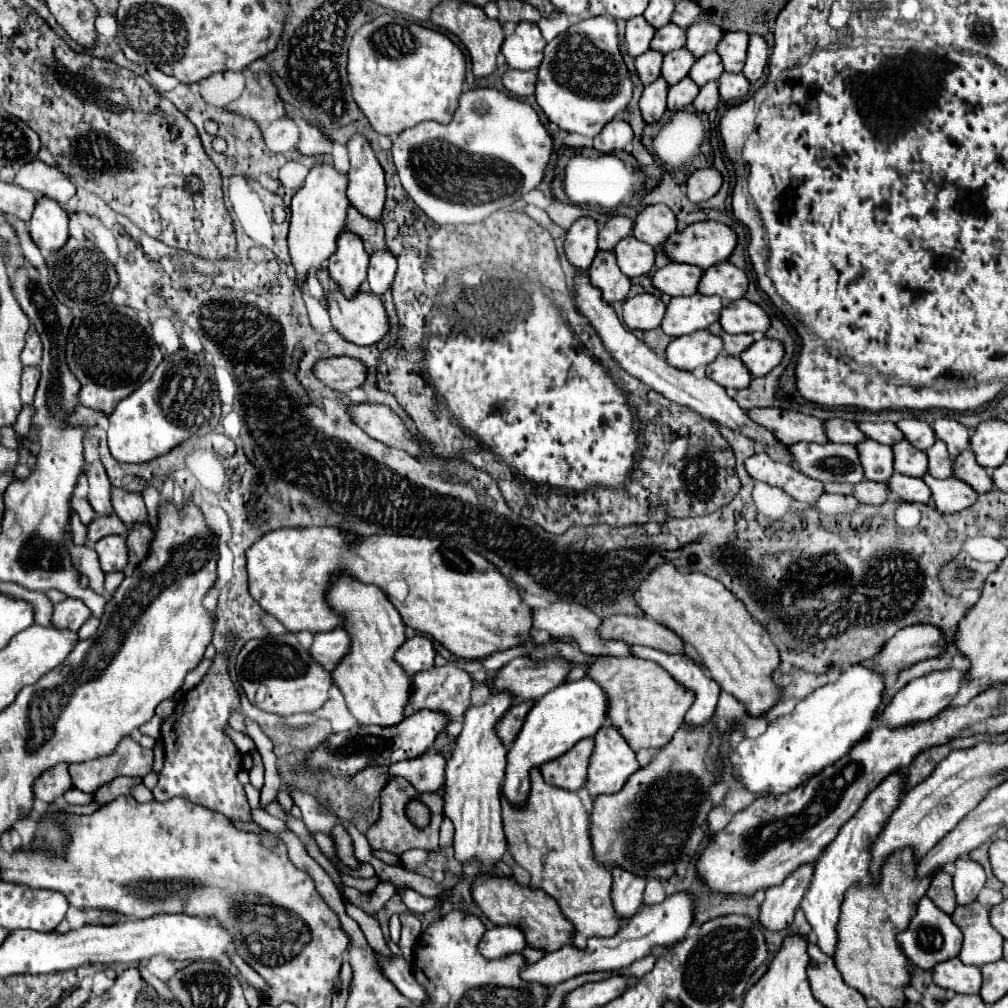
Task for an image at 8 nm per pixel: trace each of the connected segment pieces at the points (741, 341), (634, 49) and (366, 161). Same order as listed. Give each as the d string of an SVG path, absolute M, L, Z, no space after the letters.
M721 332L721 338L725 342L723 350L729 356L739 356L745 348L749 348L755 342L753 336L749 336L749 334L727 334L727 332Z
M643 16L627 20L627 30L625 30L625 42L627 42L627 52L631 56L639 56L649 50L649 44L653 40L653 26L643 20Z
M353 134L347 148L351 160L347 196L363 216L379 220L385 204L385 176L381 164L363 134Z

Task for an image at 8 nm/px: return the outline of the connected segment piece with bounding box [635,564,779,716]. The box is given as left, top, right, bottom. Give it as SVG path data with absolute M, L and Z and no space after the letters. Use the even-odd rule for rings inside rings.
M661 564L641 582L639 590L635 592L635 598L647 616L677 632L697 652L697 658L703 662L711 678L717 680L717 684L725 692L733 694L737 700L747 704L753 716L767 712L777 702L779 690L771 680L771 672L779 666L779 652L771 642L767 630L751 618L743 602L739 602L739 598L735 598L721 582L699 572L681 572L673 564Z

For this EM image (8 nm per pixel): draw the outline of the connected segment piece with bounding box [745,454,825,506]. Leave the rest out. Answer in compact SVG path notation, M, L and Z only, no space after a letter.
M755 454L747 458L745 468L751 478L761 480L769 486L777 486L807 506L813 506L825 492L821 482L809 478L807 474L801 474L797 468L785 462L773 462L767 454Z

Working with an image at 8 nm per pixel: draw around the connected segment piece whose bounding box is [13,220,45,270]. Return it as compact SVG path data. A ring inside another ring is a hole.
M13 220L13 226L17 228L17 234L19 234L19 240L21 240L21 246L23 246L23 254L27 258L27 262L37 268L37 270L43 270L45 268L45 258L41 256L39 248L31 242L31 236L27 232L27 224L23 224L21 220Z

